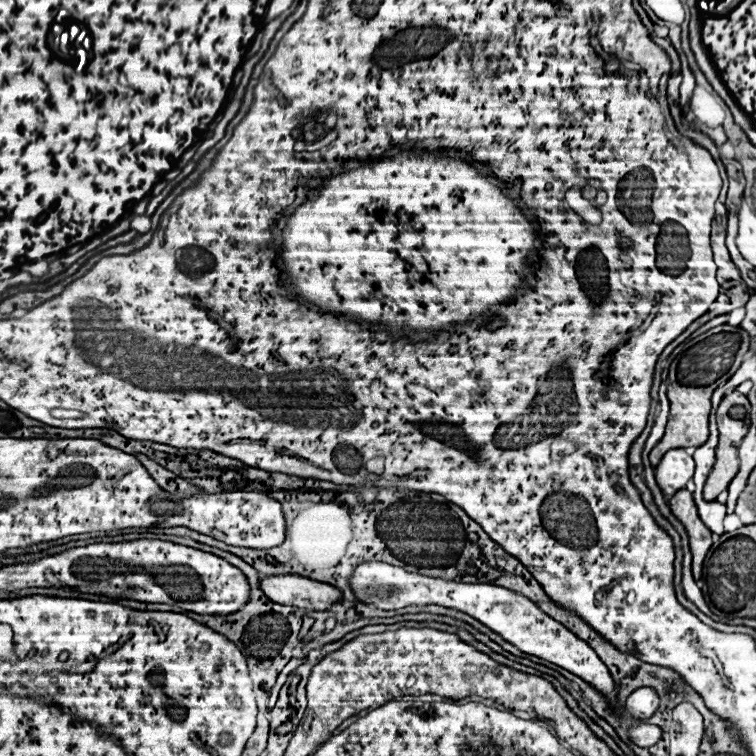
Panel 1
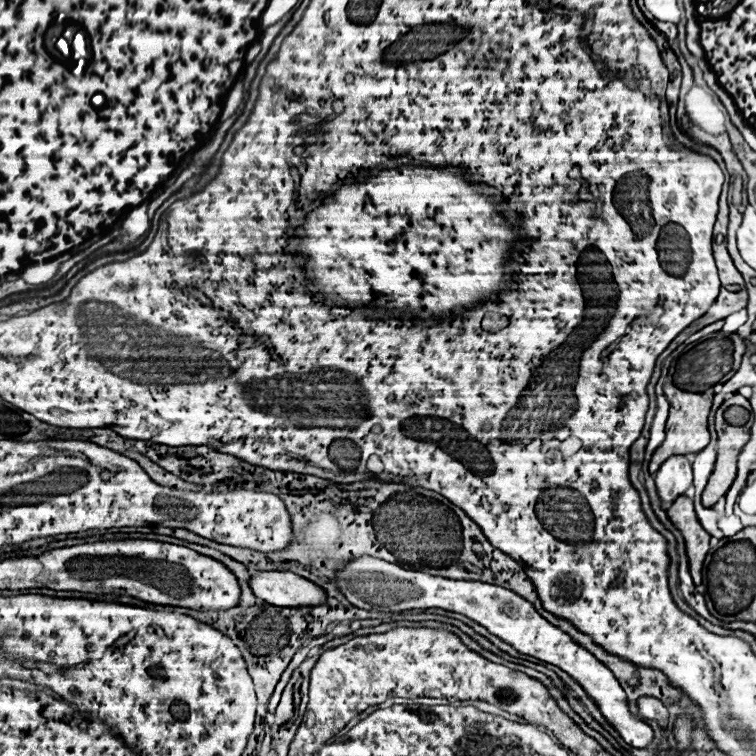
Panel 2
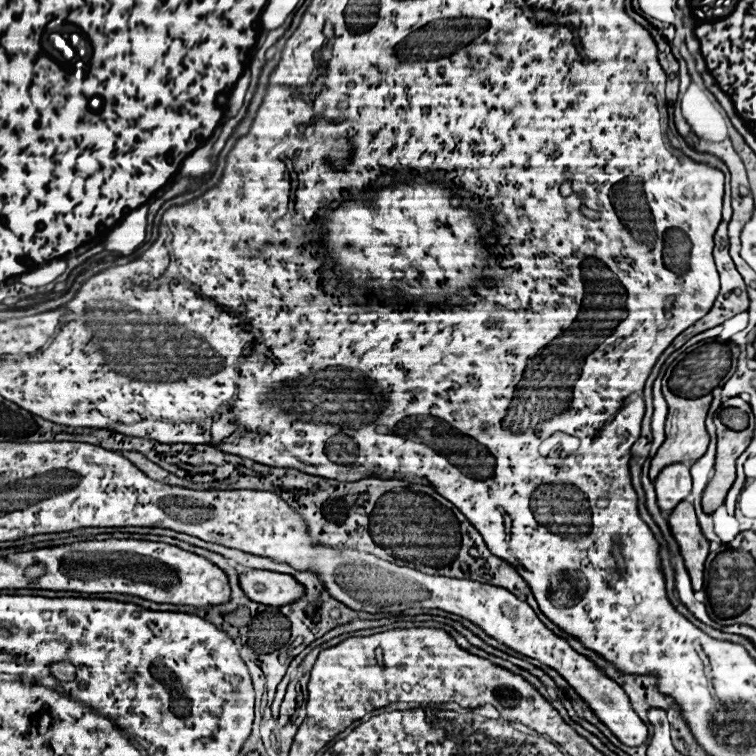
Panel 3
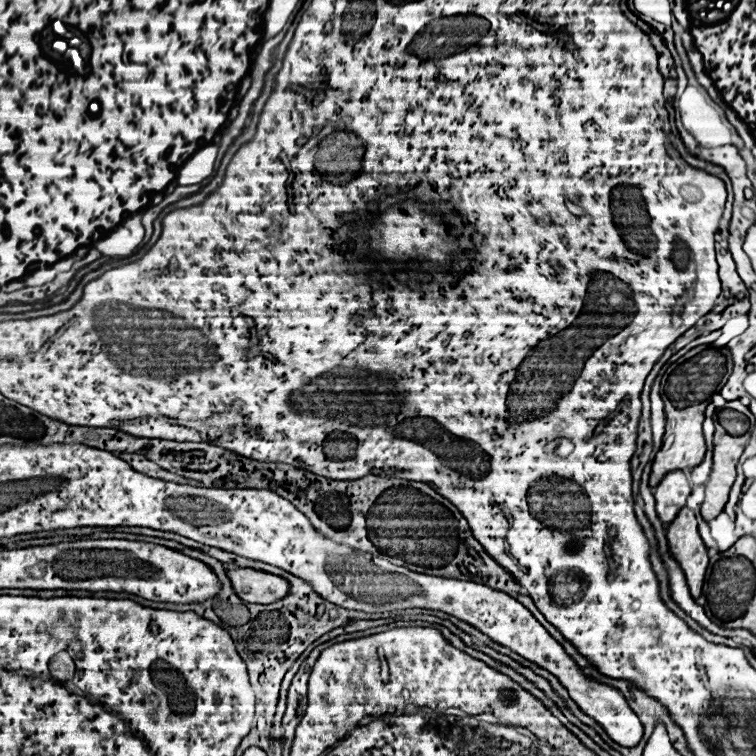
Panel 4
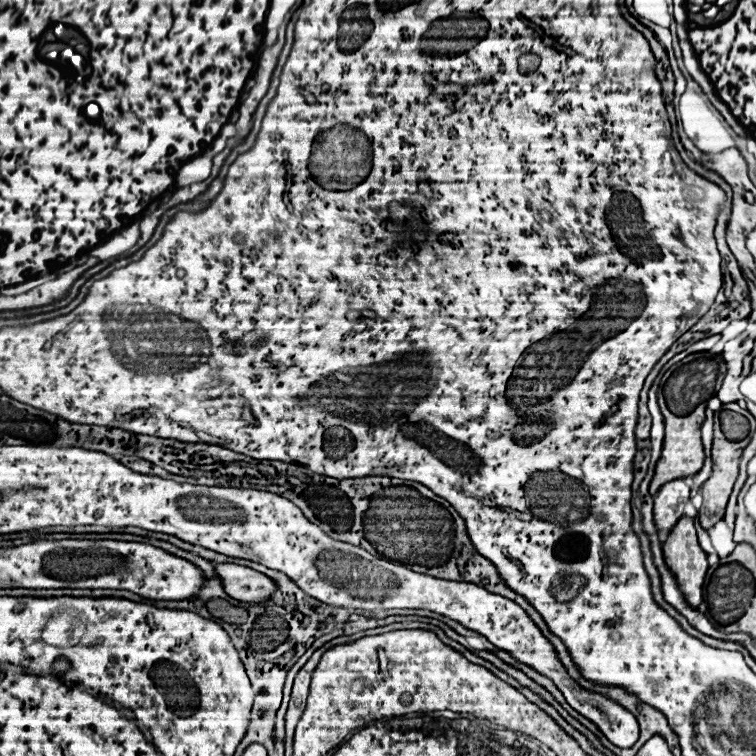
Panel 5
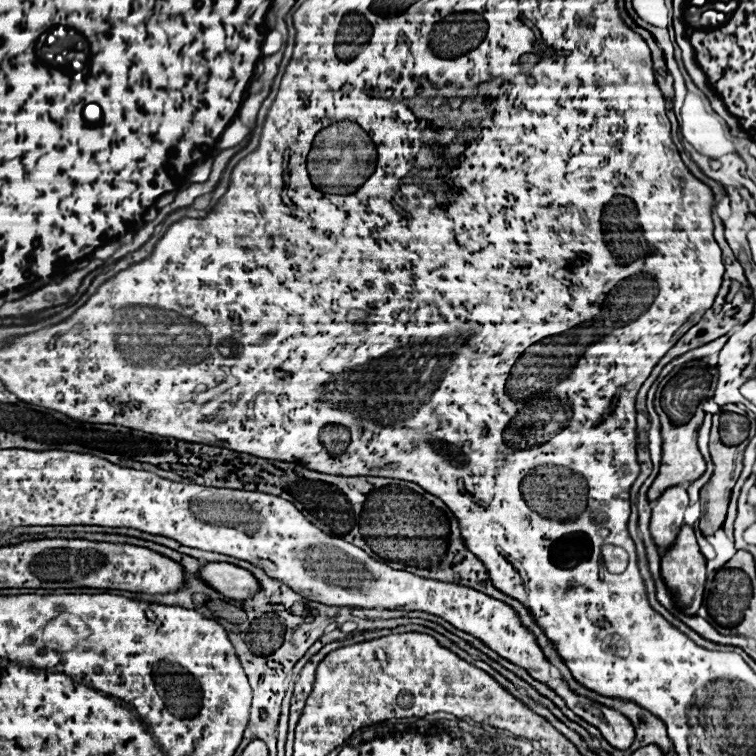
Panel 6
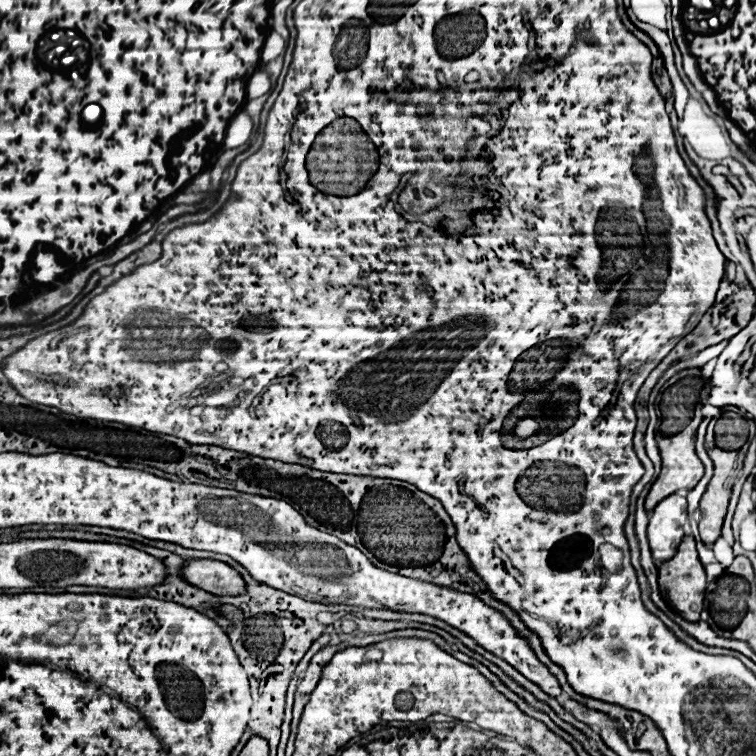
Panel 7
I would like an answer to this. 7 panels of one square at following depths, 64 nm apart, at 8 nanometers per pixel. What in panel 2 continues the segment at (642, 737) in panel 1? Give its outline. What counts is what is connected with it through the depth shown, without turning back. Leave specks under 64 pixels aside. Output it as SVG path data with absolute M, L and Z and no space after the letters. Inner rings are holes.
M360 556L350 560L338 578L340 578L338 588L344 592L344 596L354 606L364 610L400 612L410 608L444 608L472 618L474 622L488 628L490 634L502 638L506 644L512 644L518 652L550 662L562 668L564 672L568 672L574 680L578 680L580 686L588 692L588 696L598 704L606 720L620 732L620 736L630 746L646 748L648 744L652 744L654 740L652 726L638 720L628 710L628 700L624 696L624 690L620 688L612 672L604 664L600 664L600 660L596 660L594 654L590 654L580 644L576 644L566 632L562 632L558 626L552 626L546 618L542 618L536 612L536 608L516 592L486 582L448 580L440 576L430 576L418 570L406 570L398 564L384 562L372 556Z

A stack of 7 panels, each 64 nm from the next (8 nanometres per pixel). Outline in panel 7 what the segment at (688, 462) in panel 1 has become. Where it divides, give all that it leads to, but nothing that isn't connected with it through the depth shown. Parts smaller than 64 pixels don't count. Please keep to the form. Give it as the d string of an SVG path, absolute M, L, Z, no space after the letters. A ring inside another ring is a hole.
M674 492L662 502L658 502L652 510L648 524L648 540L656 564L676 554L676 548L684 536L682 526L686 522L686 504L686 498Z

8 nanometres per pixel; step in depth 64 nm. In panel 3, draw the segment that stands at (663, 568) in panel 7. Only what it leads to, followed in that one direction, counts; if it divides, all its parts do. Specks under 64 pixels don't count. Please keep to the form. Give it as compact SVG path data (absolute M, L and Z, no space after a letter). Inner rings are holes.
M682 500L670 512L668 522L670 522L676 542L680 544L688 574L692 578L692 586L694 586L694 590L700 590L702 582L704 582L704 562L706 562L706 556L710 550L708 550L708 540L698 526L694 506L690 502Z

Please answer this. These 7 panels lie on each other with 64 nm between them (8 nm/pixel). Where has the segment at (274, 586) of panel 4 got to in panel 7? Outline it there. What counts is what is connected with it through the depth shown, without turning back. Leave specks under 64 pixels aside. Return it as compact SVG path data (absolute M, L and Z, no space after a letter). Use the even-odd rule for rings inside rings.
M188 560L182 576L204 588L206 592L220 592L220 596L240 596L246 592L246 582L240 572L236 572L226 562L218 560Z

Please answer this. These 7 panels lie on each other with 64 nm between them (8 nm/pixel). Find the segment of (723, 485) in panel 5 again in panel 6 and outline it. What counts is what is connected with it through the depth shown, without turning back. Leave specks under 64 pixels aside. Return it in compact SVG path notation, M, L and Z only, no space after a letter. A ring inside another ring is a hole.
M720 440L710 444L710 454L714 462L714 474L700 490L702 502L702 516L700 516L700 530L704 536L714 534L726 518L726 508L730 502L730 492L740 476L742 470L742 454L746 442L738 446L726 446Z

